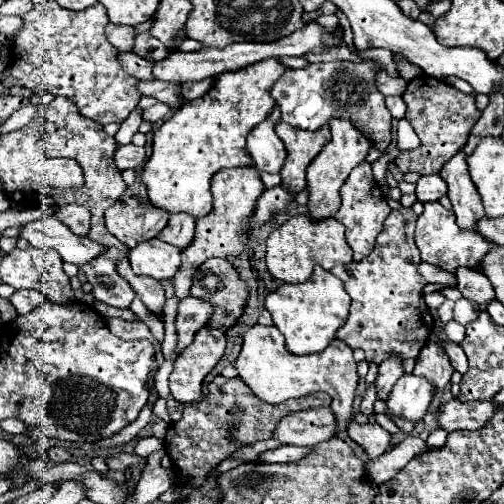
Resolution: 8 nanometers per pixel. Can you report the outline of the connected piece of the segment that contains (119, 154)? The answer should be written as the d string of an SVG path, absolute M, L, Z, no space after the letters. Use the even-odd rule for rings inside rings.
M133 143L129 145L121 145L115 151L115 165L123 171L123 169L137 169L143 161L145 161L145 149L137 147Z

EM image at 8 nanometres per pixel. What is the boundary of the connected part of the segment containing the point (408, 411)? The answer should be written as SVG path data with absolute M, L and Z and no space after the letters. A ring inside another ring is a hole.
M407 373L391 389L391 395L385 401L387 405L385 415L389 419L403 417L413 423L419 423L427 413L431 397L433 397L431 383L425 381L423 377Z

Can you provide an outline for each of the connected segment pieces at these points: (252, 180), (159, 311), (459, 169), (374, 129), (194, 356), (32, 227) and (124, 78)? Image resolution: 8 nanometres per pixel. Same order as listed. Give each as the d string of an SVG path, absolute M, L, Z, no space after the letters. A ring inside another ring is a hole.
M235 167L235 169L223 169L215 173L215 179L211 179L211 193L213 193L213 209L205 217L195 219L195 239L189 247L181 251L183 259L179 265L179 271L173 277L175 295L179 299L185 299L191 289L191 277L195 269L209 257L231 257L239 255L247 243L247 219L255 209L255 203L259 195L265 191L265 185L259 177L259 171L255 167Z
M123 259L119 263L119 275L131 285L131 289L135 291L135 295L143 301L143 305L157 315L159 319L163 319L163 307L165 307L165 291L161 287L159 281L151 279L151 277L139 277L131 271L129 261Z
M461 151L453 159L449 159L443 165L439 175L443 175L443 179L449 185L447 197L453 203L453 213L457 215L459 227L467 229L467 231L477 231L475 223L479 221L479 217L485 215L485 211L483 211L483 203L479 199L479 193L469 177L465 153Z
M373 61L311 63L305 69L289 69L271 87L271 95L281 107L281 119L299 129L315 131L331 117L349 117L365 133L391 133L391 113L375 87Z
M205 325L195 333L193 343L177 355L175 369L169 377L169 389L177 401L193 403L201 399L203 379L223 357L225 343L225 329L211 329Z
M41 217L37 221L25 223L19 227L19 231L19 237L27 239L33 247L55 249L63 261L77 267L89 263L93 257L99 255L101 249L99 243L71 233L71 229L55 217Z
M47 1L43 5L35 5L27 15L23 15L25 25L15 33L15 45L13 45L13 61L11 69L3 71L1 81L5 87L11 85L23 85L35 91L37 89L49 89L53 95L65 95L73 99L81 115L99 121L101 125L107 125L111 121L121 123L127 119L127 115L139 105L139 93L135 89L137 79L127 75L119 63L117 63L117 49L105 39L105 25L107 25L107 11L101 3L95 3L83 11L67 11L59 7L55 1Z

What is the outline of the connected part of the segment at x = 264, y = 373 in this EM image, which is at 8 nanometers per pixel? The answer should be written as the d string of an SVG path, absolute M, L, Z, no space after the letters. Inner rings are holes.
M253 325L243 335L241 353L235 361L235 367L239 369L239 377L249 385L249 389L265 403L283 403L293 397L305 397L315 391L325 391L331 395L333 405L331 411L337 419L337 433L347 429L347 423L353 413L353 399L355 399L355 387L359 383L357 363L353 359L353 349L347 347L347 343L333 339L323 351L311 353L311 355L293 355L285 347L285 339L281 331L275 325Z

